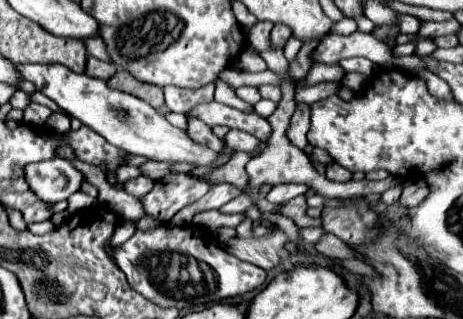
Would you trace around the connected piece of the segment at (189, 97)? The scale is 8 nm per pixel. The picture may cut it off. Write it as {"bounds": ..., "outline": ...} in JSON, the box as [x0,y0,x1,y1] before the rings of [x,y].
{"bounds":[164,82,216,114],"outline":[[[210,82],[208,86],[202,86],[200,90],[182,90],[178,86],[166,86],[164,88],[166,106],[172,112],[186,114],[188,110],[198,106],[200,102],[212,102],[214,100],[214,86],[216,86],[214,82]]]}

